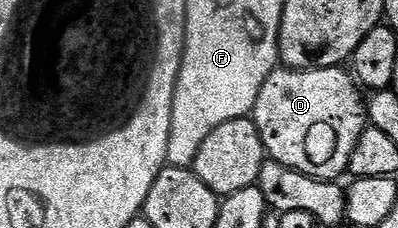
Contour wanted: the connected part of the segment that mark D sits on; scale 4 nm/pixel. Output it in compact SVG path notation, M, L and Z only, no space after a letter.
M276 67L262 83L258 99L250 114L269 158L302 175L323 181L336 181L339 173L347 170L348 160L366 127L366 105L358 94L358 86L349 70L335 69L285 69Z

